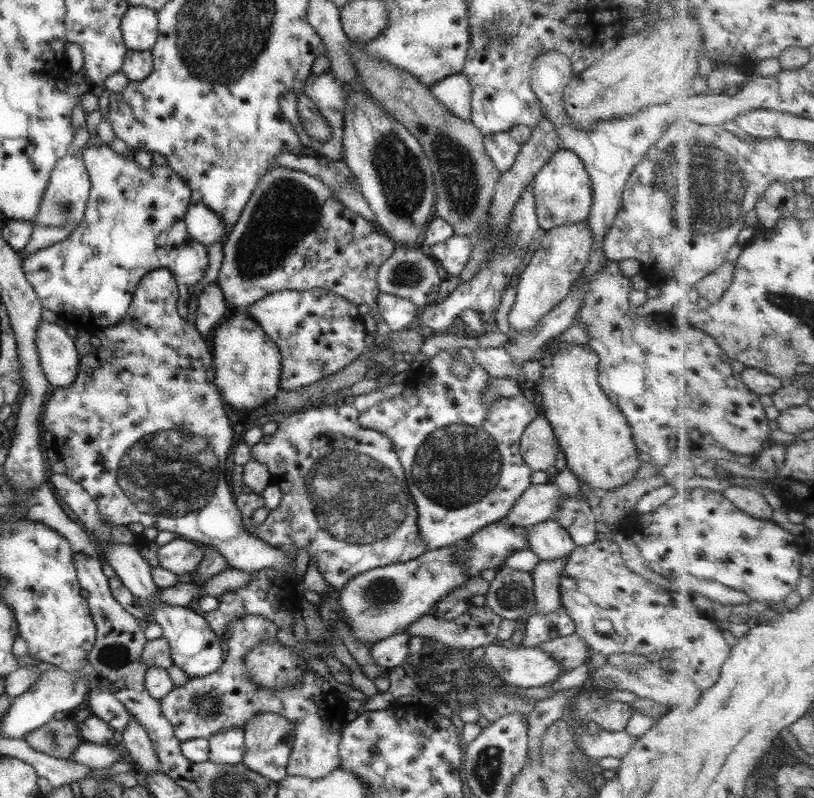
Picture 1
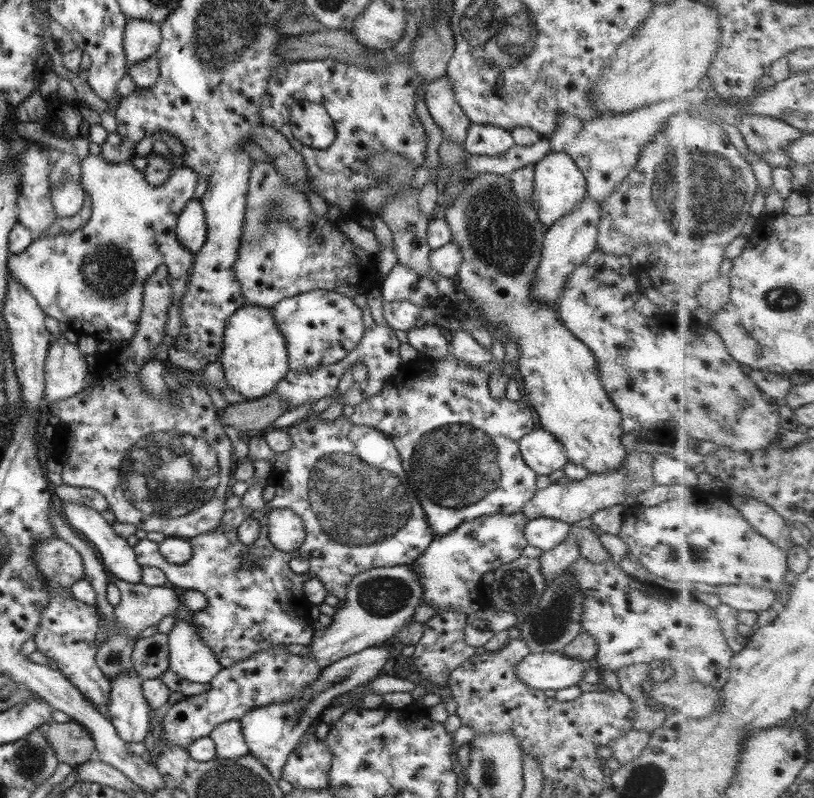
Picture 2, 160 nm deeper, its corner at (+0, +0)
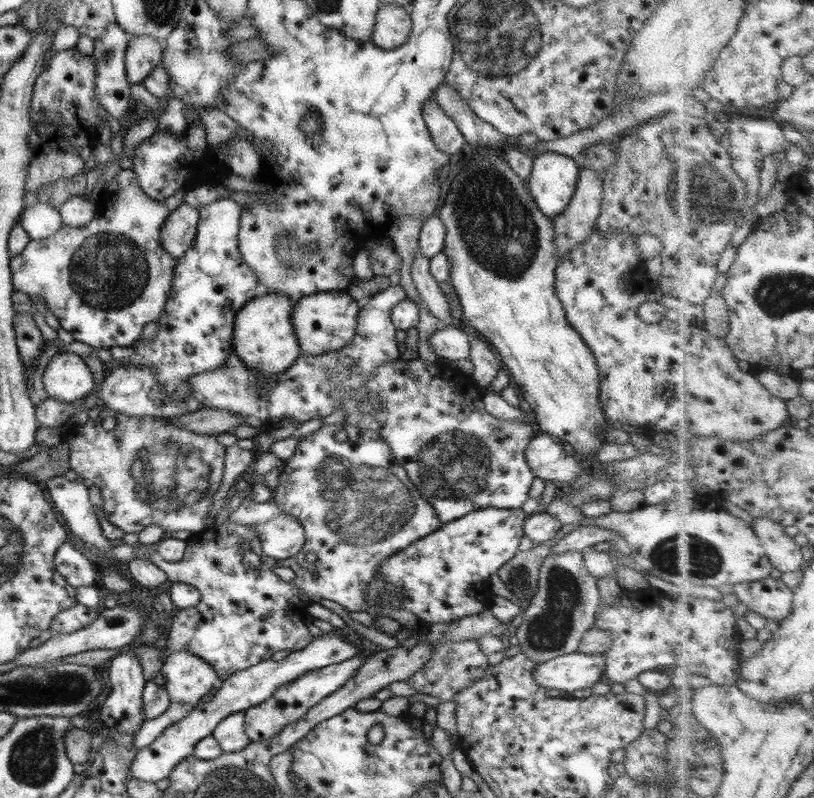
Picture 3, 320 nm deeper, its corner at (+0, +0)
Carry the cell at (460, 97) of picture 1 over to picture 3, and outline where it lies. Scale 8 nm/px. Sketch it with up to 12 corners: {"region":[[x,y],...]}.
{"region":[[430,98],[422,119],[436,149],[455,154],[464,138]]}

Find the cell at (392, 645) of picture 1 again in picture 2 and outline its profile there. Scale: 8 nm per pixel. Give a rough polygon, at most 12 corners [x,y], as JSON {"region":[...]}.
{"region":[[361,649],[323,668],[293,702],[239,725],[276,781],[322,710],[380,675],[389,651]]}

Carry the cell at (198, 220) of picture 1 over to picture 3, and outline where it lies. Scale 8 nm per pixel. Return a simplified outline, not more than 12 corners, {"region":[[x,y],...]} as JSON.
{"region":[[182,203],[163,222],[161,249],[177,260],[193,244],[198,212]]}

